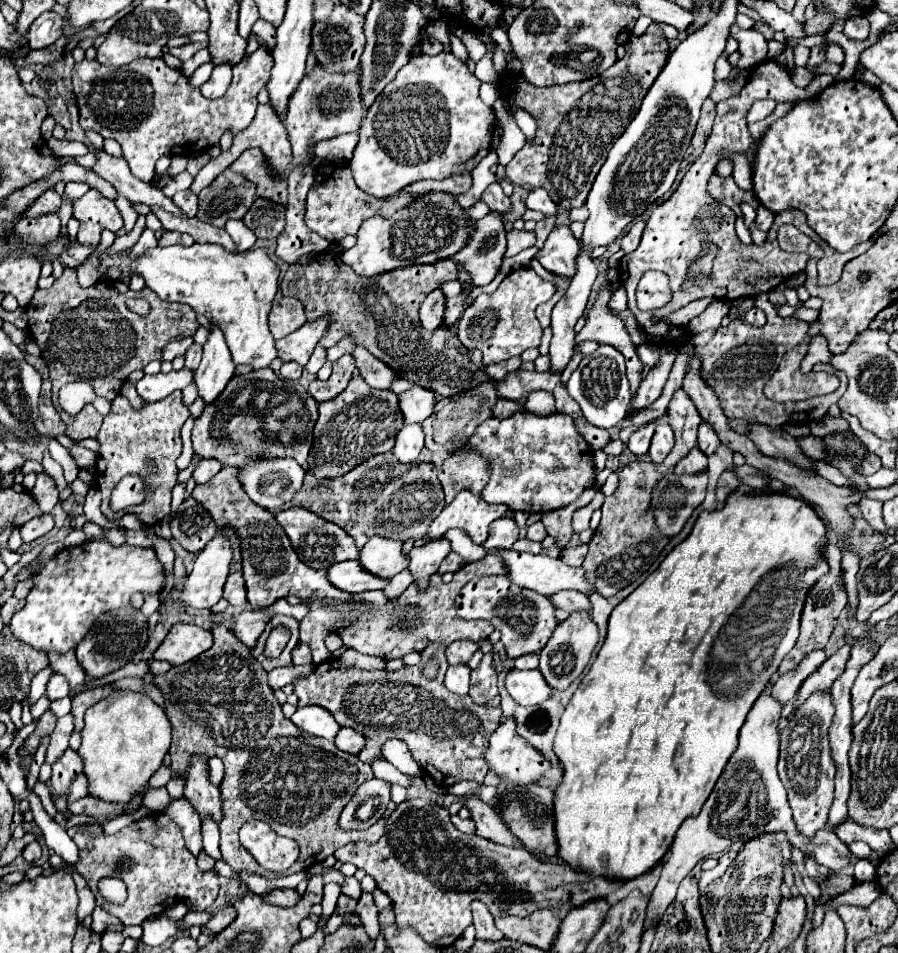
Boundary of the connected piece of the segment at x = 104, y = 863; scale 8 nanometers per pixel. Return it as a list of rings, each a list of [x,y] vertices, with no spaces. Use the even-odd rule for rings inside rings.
[[[149,814],[111,836],[91,836],[85,828],[81,828],[77,830],[73,842],[79,846],[79,854],[83,856],[81,864],[77,864],[77,872],[87,880],[91,892],[97,898],[97,904],[119,920],[123,920],[125,926],[137,926],[149,916],[165,912],[169,906],[173,906],[173,902],[179,900],[191,900],[195,912],[203,912],[217,898],[217,876],[213,872],[203,874],[197,868],[195,856],[191,856],[191,852],[187,852],[185,848],[181,828],[165,814]],[[105,876],[113,876],[125,882],[127,900],[123,905],[108,905],[103,902],[101,894],[97,892],[97,882]]]

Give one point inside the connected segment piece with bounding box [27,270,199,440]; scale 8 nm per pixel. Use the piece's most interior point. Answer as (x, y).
(65, 320)

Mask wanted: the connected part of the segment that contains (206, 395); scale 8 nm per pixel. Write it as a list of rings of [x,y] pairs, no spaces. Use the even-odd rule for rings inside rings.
[[[213,326],[207,344],[203,346],[203,360],[195,370],[195,378],[193,378],[197,386],[197,394],[199,398],[203,398],[205,406],[217,400],[217,396],[233,378],[233,372],[235,372],[235,364],[231,360],[231,352],[227,348],[225,336],[221,330]]]

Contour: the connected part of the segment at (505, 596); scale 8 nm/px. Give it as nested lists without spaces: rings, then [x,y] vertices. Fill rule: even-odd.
[[[489,576],[471,580],[471,584],[461,588],[461,596],[457,596],[457,614],[465,620],[489,620],[499,632],[501,642],[507,650],[509,658],[519,658],[525,654],[539,654],[547,640],[551,638],[559,620],[555,618],[553,602],[533,590],[521,588],[513,584],[507,576]]]

